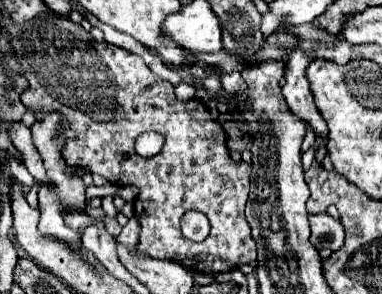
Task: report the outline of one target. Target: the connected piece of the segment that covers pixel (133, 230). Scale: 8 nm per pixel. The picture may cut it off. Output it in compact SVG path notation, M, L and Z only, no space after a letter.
M132 217L132 219L128 221L128 225L122 229L122 233L118 235L116 241L122 243L122 245L126 245L128 249L134 249L136 243L138 243L138 237L140 237L140 225L138 225L138 219Z

